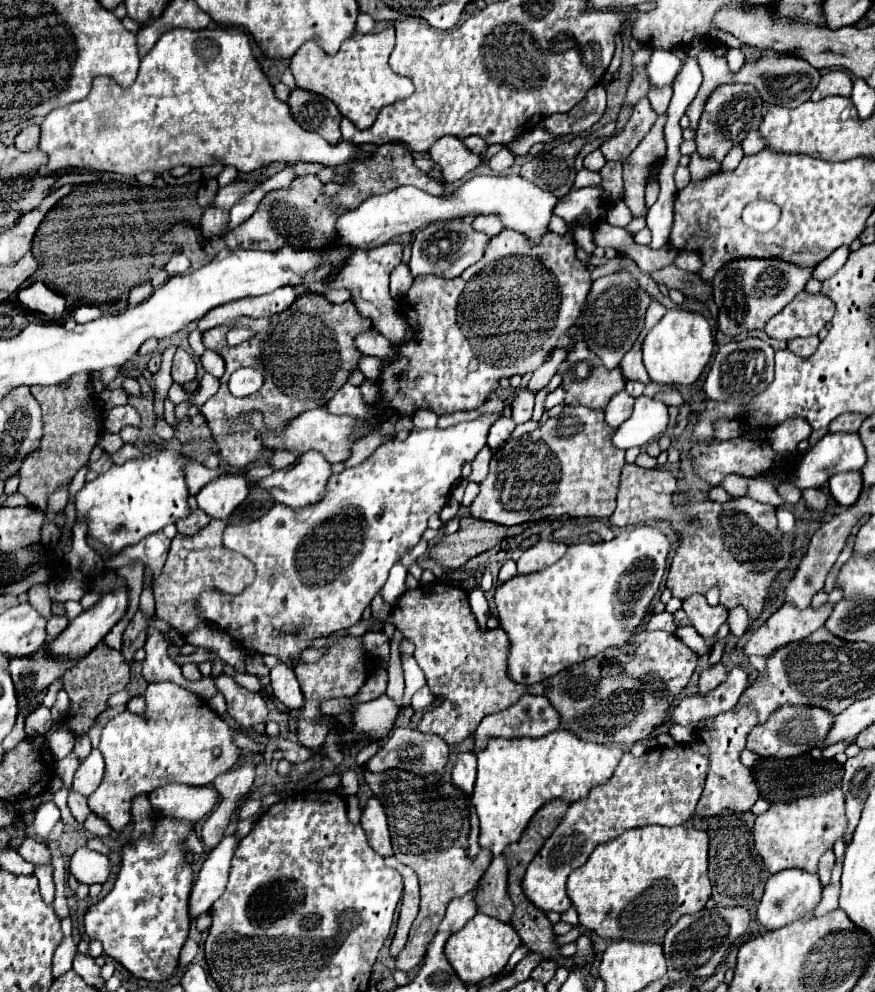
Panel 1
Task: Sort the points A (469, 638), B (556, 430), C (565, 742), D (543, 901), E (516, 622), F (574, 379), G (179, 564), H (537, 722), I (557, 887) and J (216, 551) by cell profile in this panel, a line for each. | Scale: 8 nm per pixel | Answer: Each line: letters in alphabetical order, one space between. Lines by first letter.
A
B
C
D I
E
F
G J
H

